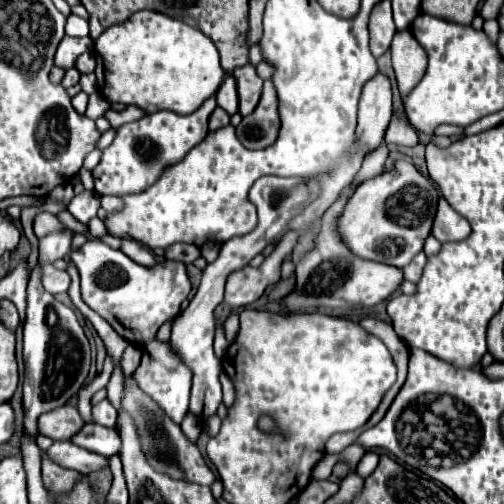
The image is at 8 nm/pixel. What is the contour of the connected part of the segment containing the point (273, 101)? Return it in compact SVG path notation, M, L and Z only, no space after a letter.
M266 80L256 110L250 116L242 118L242 122L236 126L236 136L246 148L258 150L274 144L274 140L278 138L278 128L278 98L272 82Z

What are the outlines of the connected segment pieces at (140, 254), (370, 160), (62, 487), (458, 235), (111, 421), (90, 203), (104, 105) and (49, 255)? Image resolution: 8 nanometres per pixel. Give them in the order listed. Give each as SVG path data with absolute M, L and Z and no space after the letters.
M124 238L124 240L122 240L122 252L124 252L126 256L130 256L134 262L138 262L138 264L142 264L142 266L146 266L146 268L152 268L152 264L156 262L154 254L152 254L148 248L144 248L140 242L130 240L130 238Z
M380 144L374 152L370 152L360 168L360 172L356 174L356 182L362 182L362 180L368 180L380 172L384 172L384 162L388 158L388 146L386 144Z
M42 456L42 482L48 492L70 492L70 488L74 488L74 480L88 480L88 476L66 470Z
M440 198L436 220L432 226L432 236L442 242L460 242L468 238L468 234L470 224L466 222L466 218L460 216L456 210L452 210L444 198Z
M102 400L98 402L94 408L92 408L92 422L96 424L102 424L102 426L108 426L112 428L116 424L116 410L114 406L108 402L108 400Z
M82 192L80 196L72 198L68 204L68 212L82 224L88 224L88 220L96 216L98 208L100 208L100 198L94 196L94 192Z
M95 92L89 95L85 115L90 119L96 120L102 117L110 108L111 106L108 101L99 92Z
M64 230L64 232L54 232L40 238L40 250L44 260L56 260L56 258L68 256L72 236L74 236L72 230Z

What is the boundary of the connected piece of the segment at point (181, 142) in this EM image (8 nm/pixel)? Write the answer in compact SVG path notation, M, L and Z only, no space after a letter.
M216 95L206 100L196 112L180 116L170 110L146 114L144 118L118 128L116 140L104 150L100 164L92 170L94 192L98 196L140 194L150 188L162 172L180 162L208 134L208 116L217 107Z

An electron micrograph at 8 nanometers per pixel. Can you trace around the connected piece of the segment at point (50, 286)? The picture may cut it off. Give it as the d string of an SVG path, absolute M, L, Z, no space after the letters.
M52 263L42 264L40 272L42 272L42 286L46 288L46 292L60 294L60 292L68 290L68 286L70 286L68 272L54 268L54 264Z

